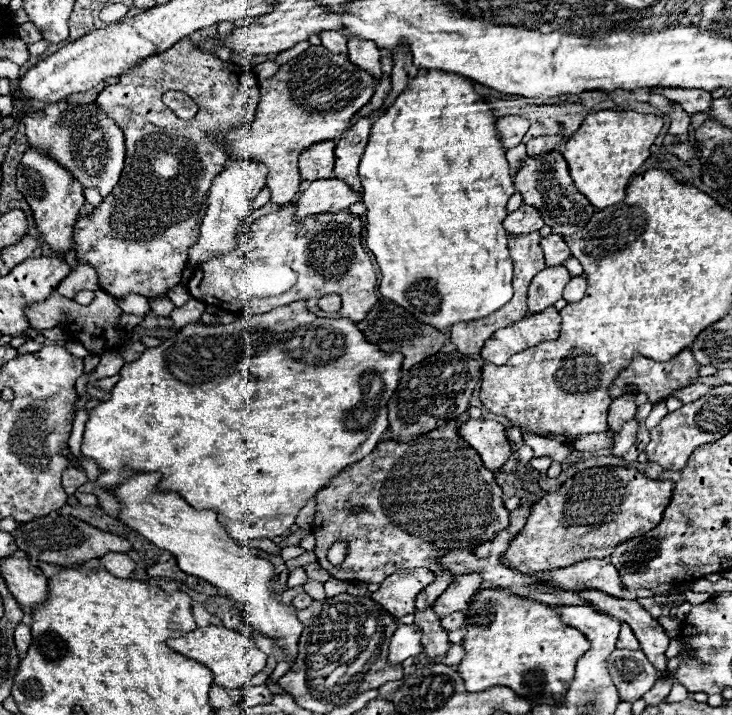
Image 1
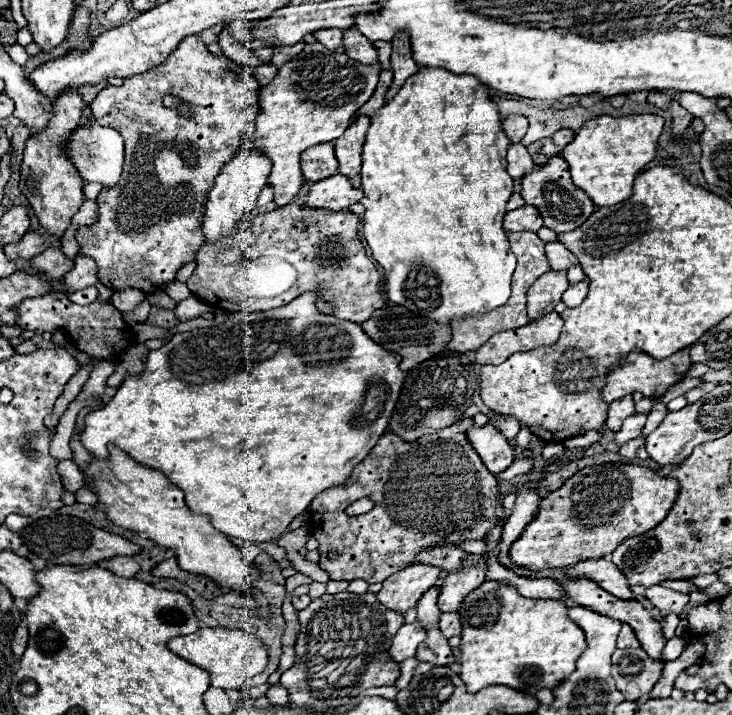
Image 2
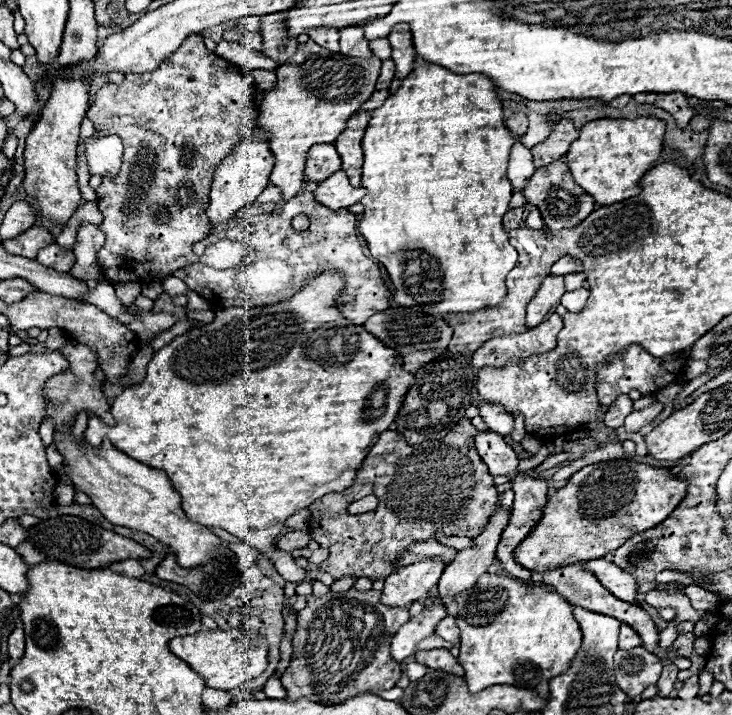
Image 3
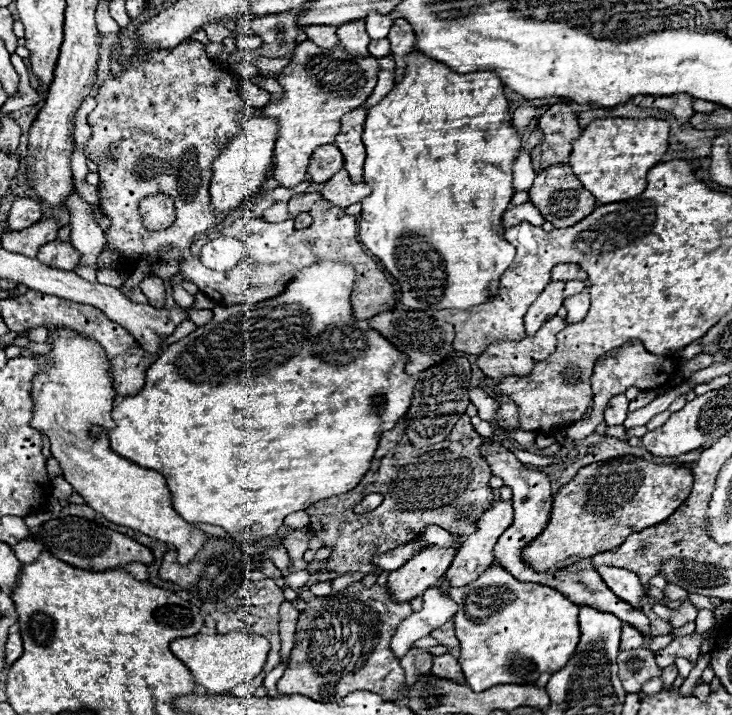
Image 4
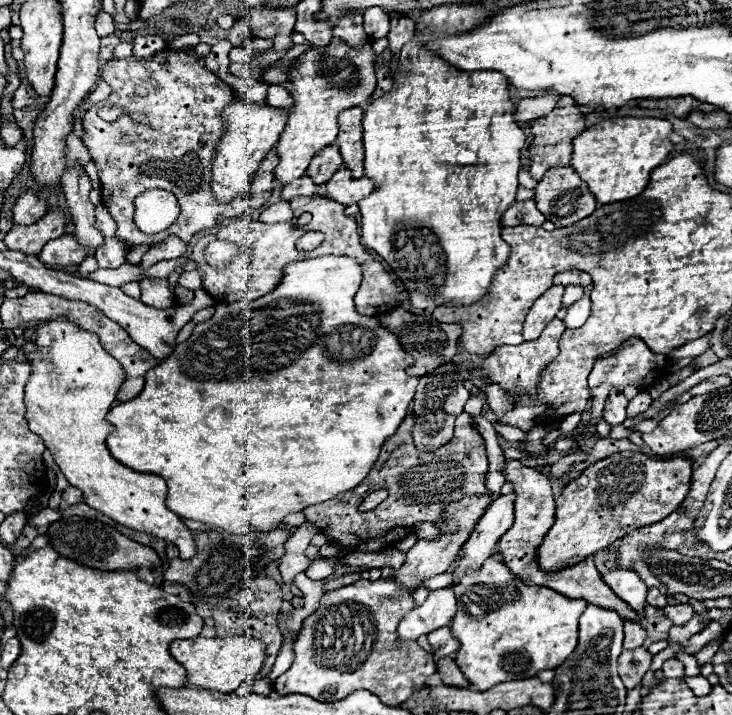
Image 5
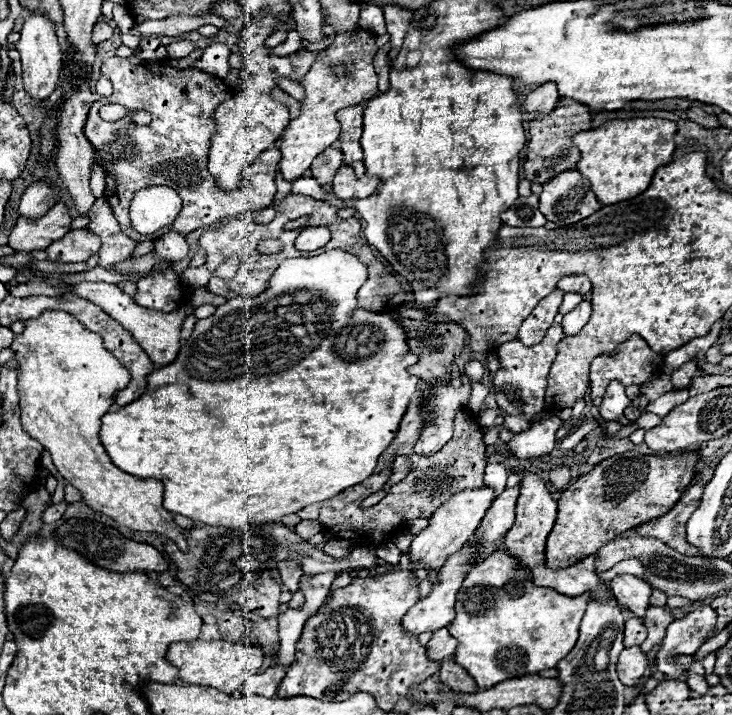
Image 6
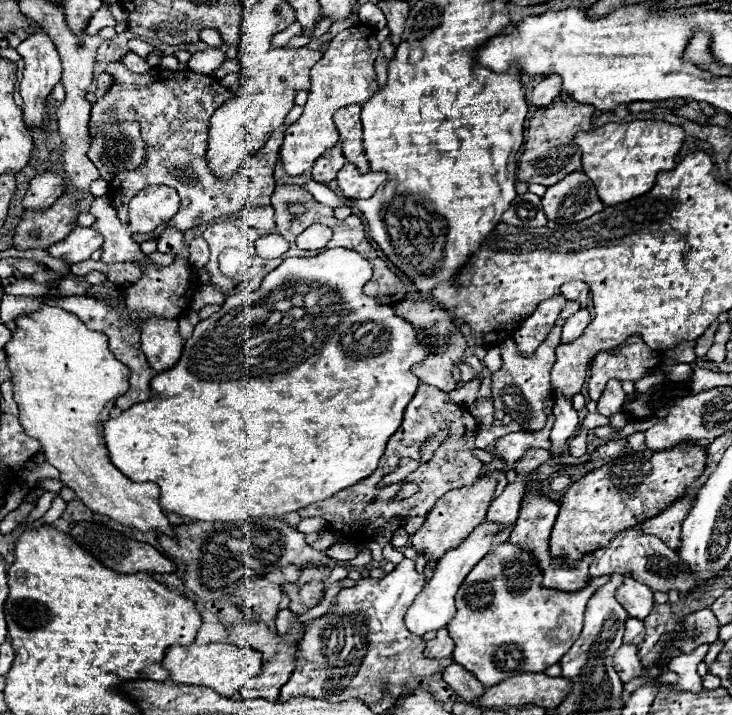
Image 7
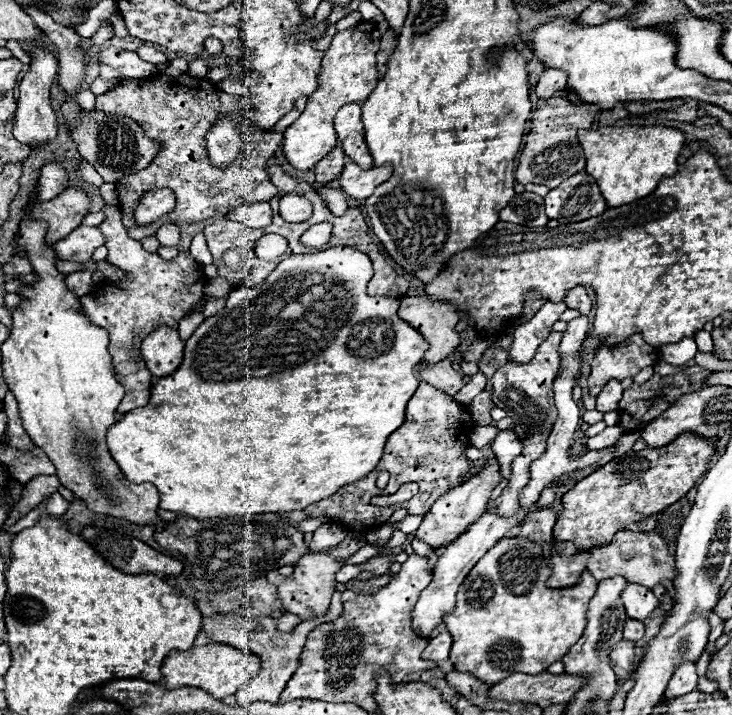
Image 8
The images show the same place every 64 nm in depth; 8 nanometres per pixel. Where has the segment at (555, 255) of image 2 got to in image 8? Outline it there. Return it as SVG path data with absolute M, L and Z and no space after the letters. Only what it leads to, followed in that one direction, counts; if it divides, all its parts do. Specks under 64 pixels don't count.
M576 284L574 288L570 288L570 290L566 292L564 302L568 304L568 308L578 308L578 310L580 310L580 314L584 314L584 316L588 316L590 308L592 308L590 298L588 298L586 290L584 290L580 284Z

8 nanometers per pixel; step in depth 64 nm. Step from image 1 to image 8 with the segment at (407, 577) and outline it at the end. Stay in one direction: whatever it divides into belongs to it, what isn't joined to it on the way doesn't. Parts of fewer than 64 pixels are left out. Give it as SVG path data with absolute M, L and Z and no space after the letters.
M494 458L488 460L482 472L478 472L468 482L464 482L464 486L448 490L448 494L444 494L442 498L436 500L436 504L432 504L428 514L424 514L424 520L422 520L420 528L416 530L414 538L422 540L424 544L428 544L436 552L440 552L444 546L448 546L460 534L464 534L464 530L468 530L468 526L472 526L472 522L476 522L476 518L480 518L480 514L486 512L488 502L490 502L490 492L496 488L500 478L502 478L502 474L500 474L498 460L494 460Z

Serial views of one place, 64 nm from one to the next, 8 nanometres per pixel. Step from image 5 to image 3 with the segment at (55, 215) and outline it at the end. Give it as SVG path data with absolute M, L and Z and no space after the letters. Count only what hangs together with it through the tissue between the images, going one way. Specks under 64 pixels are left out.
M32 226L30 230L26 230L24 234L20 234L14 240L6 240L2 242L2 246L6 248L8 254L16 254L16 256L28 256L28 258L36 258L36 254L44 248L52 244L52 232L48 232L42 226Z

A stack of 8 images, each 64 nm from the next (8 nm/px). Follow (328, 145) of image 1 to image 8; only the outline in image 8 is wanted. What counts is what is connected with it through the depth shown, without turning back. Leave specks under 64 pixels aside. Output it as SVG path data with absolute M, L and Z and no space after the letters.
M336 146L330 154L326 154L314 168L314 176L316 176L316 182L318 184L326 184L326 182L332 182L340 176L342 168L346 164L346 156L342 152L340 146Z

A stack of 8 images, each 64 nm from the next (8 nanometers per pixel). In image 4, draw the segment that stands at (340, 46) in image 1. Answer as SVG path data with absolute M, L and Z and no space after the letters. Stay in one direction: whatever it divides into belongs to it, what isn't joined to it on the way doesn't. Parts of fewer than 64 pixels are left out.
M304 26L302 28L308 36L308 40L312 40L314 44L322 46L322 48L334 48L338 44L336 38L336 26Z

